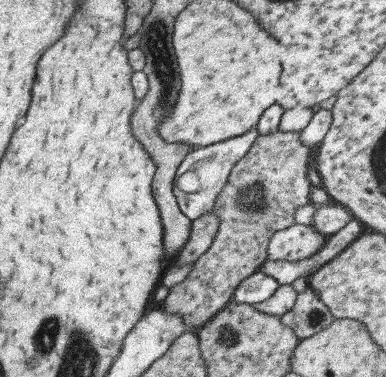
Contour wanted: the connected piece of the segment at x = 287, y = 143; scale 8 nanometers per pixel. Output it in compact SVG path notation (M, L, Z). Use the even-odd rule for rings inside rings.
M275 131L269 133L268 135L259 135L253 146L247 152L245 157L241 158L240 162L237 162L237 165L233 167L233 170L230 172L227 184L225 188L216 196L216 201L214 204L214 213L218 216L219 226L217 232L214 234L214 239L212 245L209 247L209 250L205 251L205 254L202 254L193 264L192 269L189 271L189 274L186 276L185 280L182 280L180 283L177 283L175 286L172 286L169 289L166 299L161 302L165 312L170 312L171 314L178 314L182 318L182 321L188 326L189 332L196 331L198 328L201 328L205 325L217 312L224 308L229 302L233 301L233 294L235 289L239 286L239 283L245 278L249 278L252 274L255 274L262 264L268 258L268 244L270 238L273 236L274 232L278 230L283 230L289 228L291 225L295 224L294 214L298 208L305 206L310 202L310 196L312 193L313 186L309 178L307 177L307 161L311 156L311 147L305 146L300 141L300 132L279 132Z

